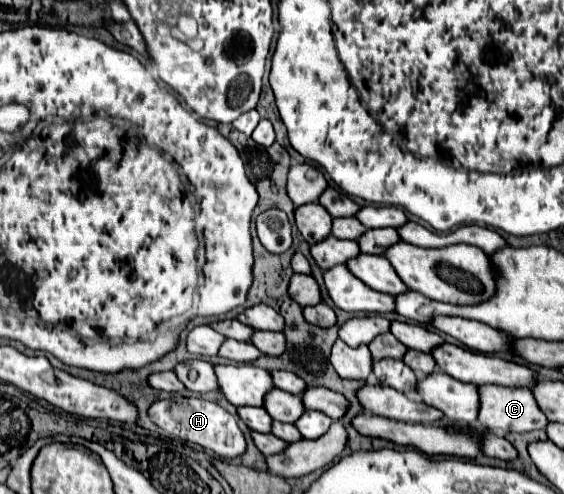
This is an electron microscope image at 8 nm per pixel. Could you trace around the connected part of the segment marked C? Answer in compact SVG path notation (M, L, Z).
M482 385L480 387L480 415L478 421L482 427L506 435L506 433L526 433L534 429L544 429L548 425L546 415L538 407L530 389L520 387L502 387L502 385Z

